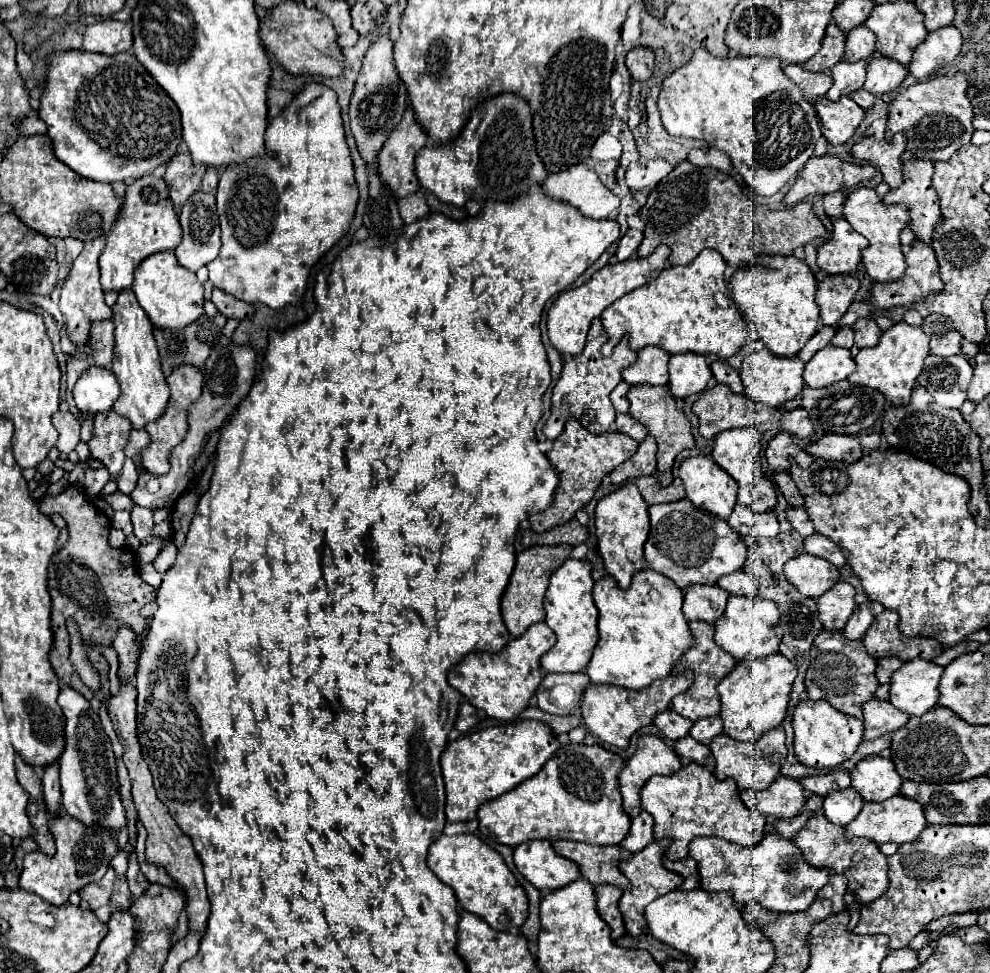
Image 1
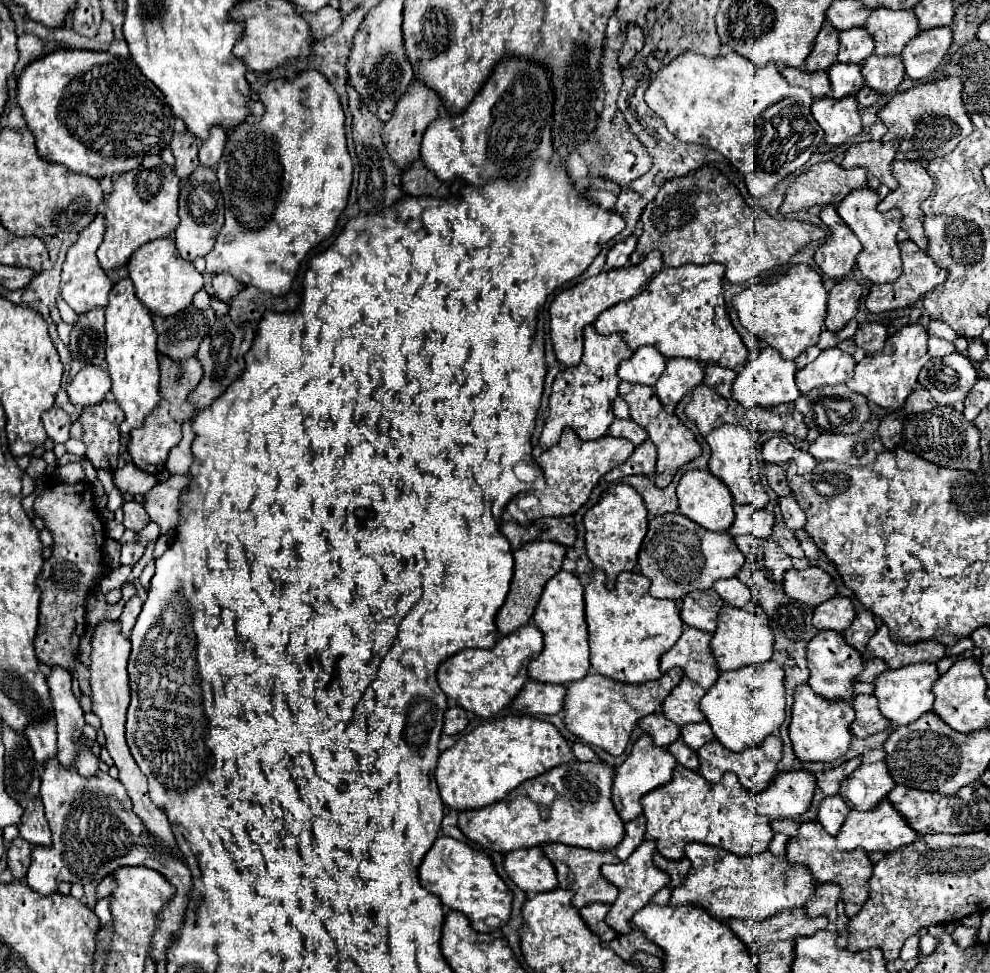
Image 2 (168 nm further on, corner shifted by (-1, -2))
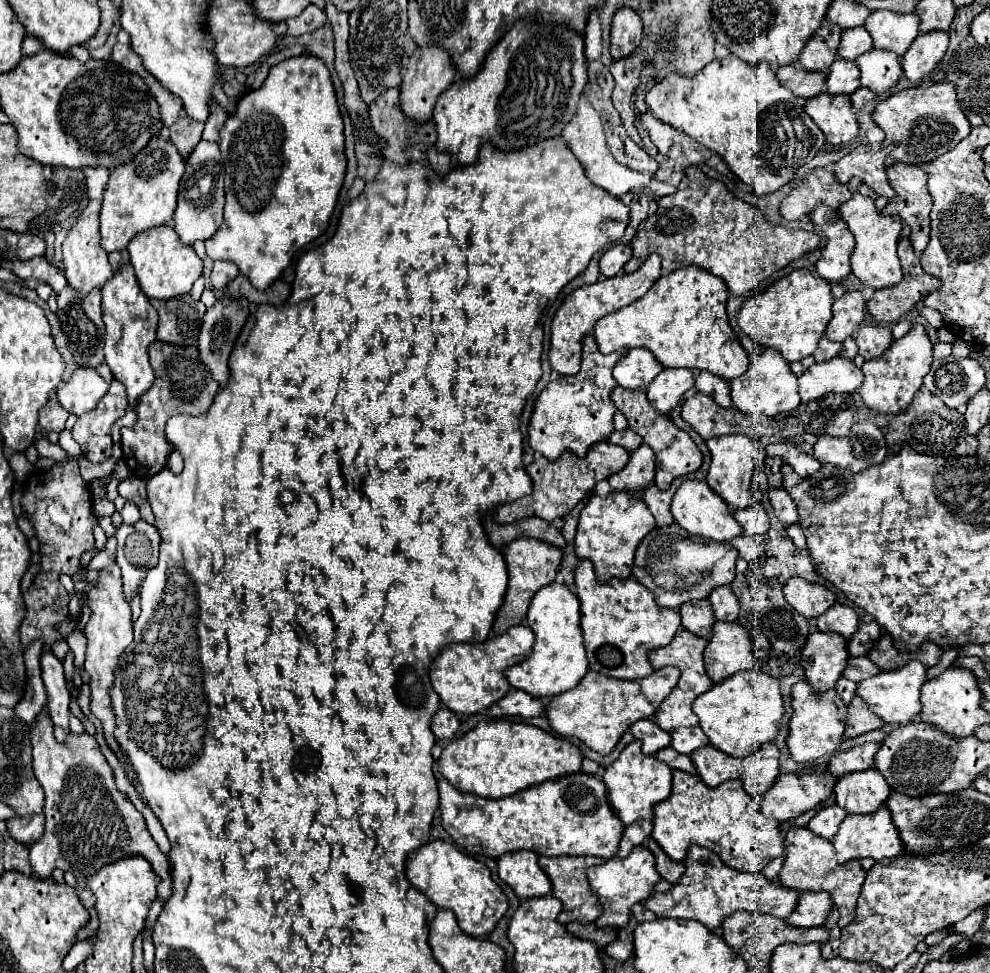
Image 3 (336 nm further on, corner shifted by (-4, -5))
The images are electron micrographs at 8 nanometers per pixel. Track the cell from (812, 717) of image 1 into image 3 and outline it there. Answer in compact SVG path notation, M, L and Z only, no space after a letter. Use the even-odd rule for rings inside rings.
M798 681L792 691L792 717L790 717L790 733L786 739L788 751L794 761L798 763L810 763L816 761L824 755L836 753L836 749L842 743L842 733L844 733L844 719L846 719L846 705L838 697L834 689L828 689L824 693L812 691L812 687L806 681Z

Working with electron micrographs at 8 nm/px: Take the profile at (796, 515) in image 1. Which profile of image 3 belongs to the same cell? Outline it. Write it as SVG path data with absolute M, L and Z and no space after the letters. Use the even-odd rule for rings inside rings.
M782 487L770 489L770 491L768 491L768 497L770 497L770 503L772 503L772 507L774 507L776 517L778 517L784 525L790 525L790 523L796 523L796 521L798 521L798 511L796 511L796 505L794 505L792 497L788 495L788 491L784 491Z

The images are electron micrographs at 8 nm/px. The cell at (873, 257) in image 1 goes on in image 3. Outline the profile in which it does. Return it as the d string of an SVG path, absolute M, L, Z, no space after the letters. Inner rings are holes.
M854 193L850 201L846 201L844 205L840 205L840 217L844 219L844 223L848 225L850 233L856 239L856 247L852 253L852 273L860 279L862 285L872 287L872 289L884 289L884 287L892 287L896 283L902 281L902 269L900 269L900 259L896 255L896 243L902 231L902 221L900 217L890 217L890 215L882 215L876 205L874 199L864 197L860 193Z

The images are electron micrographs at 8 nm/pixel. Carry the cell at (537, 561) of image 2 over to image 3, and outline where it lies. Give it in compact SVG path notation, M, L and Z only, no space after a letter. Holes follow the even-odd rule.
M518 537L514 541L510 541L506 547L500 549L506 561L506 569L508 569L508 587L506 587L506 595L504 595L504 603L500 605L494 625L492 625L492 633L494 635L502 635L506 633L510 627L526 623L526 613L530 607L530 601L534 597L534 593L538 589L542 589L544 585L550 585L558 573L558 565L562 561L562 551L544 543L544 541L536 541L536 539L524 539Z

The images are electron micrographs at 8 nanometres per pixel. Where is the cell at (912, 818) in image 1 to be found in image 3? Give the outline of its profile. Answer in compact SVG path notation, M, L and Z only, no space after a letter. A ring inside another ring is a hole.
M880 807L872 815L846 815L846 819L840 823L836 837L832 837L832 845L836 849L836 859L840 863L846 863L852 859L864 859L864 857L870 857L874 861L894 859L894 857L902 855L902 849L904 849L898 833L896 833L896 827L892 823L890 811L886 807Z

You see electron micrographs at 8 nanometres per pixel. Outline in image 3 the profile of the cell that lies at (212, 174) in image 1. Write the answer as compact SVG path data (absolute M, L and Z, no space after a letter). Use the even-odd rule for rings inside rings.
M210 101L210 117L206 121L206 127L204 127L204 135L202 139L206 141L220 141L220 127L224 125L226 121L226 111L216 103L216 101Z

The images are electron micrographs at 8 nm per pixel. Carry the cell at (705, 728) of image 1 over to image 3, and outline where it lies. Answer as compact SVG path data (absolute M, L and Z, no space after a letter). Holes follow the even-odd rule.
M740 671L722 683L716 683L710 691L700 695L692 703L692 711L698 717L696 727L680 727L670 733L670 747L678 753L690 755L694 749L710 745L732 757L748 757L740 751L756 751L760 745L774 741L778 727L776 723L784 715L780 697L780 683L762 671ZM706 733L706 735L704 735Z

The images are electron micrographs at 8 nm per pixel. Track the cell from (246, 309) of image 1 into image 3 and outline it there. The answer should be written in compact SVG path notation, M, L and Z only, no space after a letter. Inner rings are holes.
M214 261L210 279L212 279L212 285L214 287L226 287L228 281L234 279L236 275L238 275L238 269L230 261Z

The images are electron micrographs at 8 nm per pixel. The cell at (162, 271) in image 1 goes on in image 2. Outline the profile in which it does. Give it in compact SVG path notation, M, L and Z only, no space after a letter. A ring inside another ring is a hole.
M161 238L141 246L131 256L127 268L129 268L129 278L133 280L133 286L135 286L135 296L153 314L159 314L159 316L173 316L185 310L185 306L191 306L193 296L205 286L203 276L195 270L195 266L177 254L175 242L171 238Z

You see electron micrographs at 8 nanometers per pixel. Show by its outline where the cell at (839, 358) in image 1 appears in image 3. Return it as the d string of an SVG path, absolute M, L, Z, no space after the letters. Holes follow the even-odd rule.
M842 357L824 363L814 363L802 377L798 377L798 393L802 403L810 403L828 393L852 393L862 385L862 371Z

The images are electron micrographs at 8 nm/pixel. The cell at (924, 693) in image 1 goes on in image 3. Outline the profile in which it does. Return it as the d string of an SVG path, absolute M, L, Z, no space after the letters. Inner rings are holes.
M910 661L908 665L894 669L894 671L884 671L878 673L876 677L870 677L866 681L860 681L856 685L856 695L868 705L868 709L878 715L884 723L896 723L904 725L908 723L914 715L920 713L920 687L926 683L926 667L920 665L920 661Z

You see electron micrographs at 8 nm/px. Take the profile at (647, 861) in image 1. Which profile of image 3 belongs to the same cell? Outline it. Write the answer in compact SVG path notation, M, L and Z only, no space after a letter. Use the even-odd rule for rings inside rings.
M644 845L634 847L632 853L624 859L612 857L602 865L590 867L586 875L590 881L590 889L598 895L598 901L602 905L602 915L596 919L598 927L608 927L608 925L610 927L622 927L622 925L626 925L628 917L630 917L630 907L634 903L648 899L654 891L654 885L662 879L654 867L654 855Z

